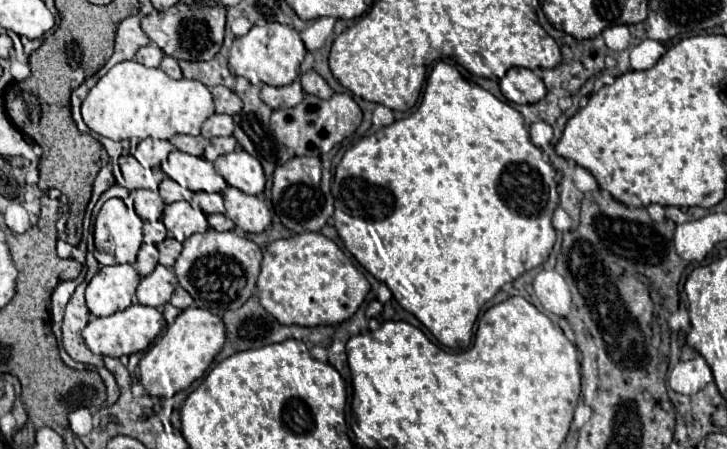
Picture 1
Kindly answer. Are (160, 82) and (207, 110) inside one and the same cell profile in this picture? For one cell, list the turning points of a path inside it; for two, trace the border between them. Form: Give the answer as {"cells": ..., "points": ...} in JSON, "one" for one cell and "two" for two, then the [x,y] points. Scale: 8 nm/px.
{"cells":"one","points":[[186,106]]}

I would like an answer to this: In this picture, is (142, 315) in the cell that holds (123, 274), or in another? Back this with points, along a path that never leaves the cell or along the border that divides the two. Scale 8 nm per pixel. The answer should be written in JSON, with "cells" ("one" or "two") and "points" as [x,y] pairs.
{"cells":"two","points":[[91,316],[112,316],[113,314],[115,314],[115,312],[126,310],[129,306],[131,306],[131,304],[134,304],[135,302]]}

